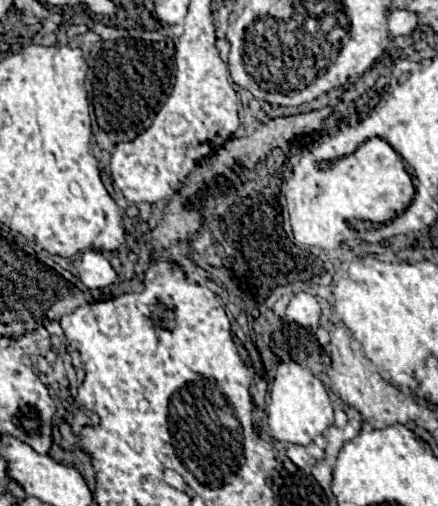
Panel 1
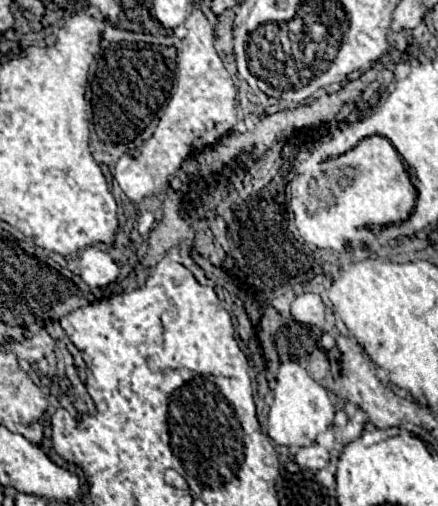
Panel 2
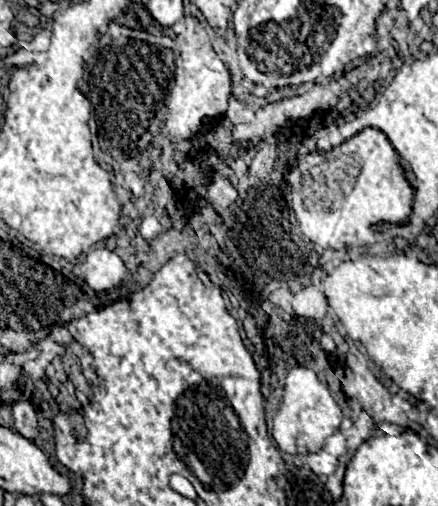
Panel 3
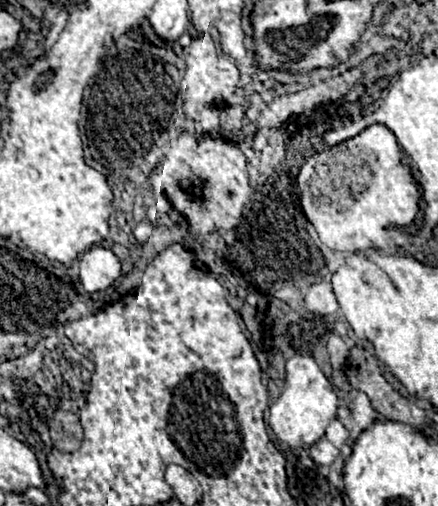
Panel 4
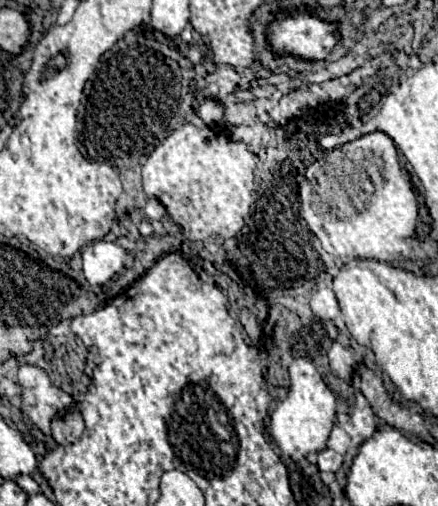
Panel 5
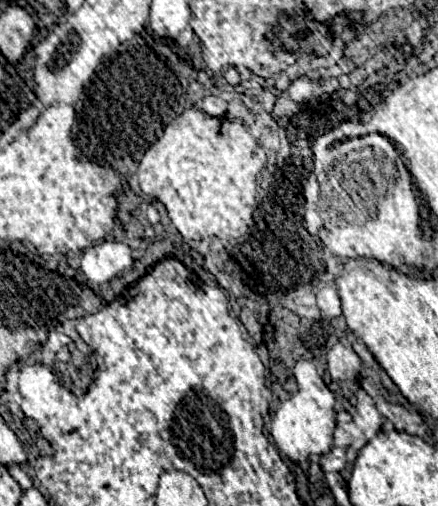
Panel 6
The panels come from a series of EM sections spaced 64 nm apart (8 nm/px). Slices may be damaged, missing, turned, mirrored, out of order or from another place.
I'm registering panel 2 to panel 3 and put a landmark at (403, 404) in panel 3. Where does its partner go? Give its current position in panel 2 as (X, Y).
(408, 409)

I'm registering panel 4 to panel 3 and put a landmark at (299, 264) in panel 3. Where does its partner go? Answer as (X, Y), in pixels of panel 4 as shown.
(305, 263)

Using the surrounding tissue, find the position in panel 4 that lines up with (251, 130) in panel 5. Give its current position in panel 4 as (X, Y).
(252, 124)

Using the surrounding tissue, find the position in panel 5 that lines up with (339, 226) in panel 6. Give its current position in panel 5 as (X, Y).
(339, 226)

